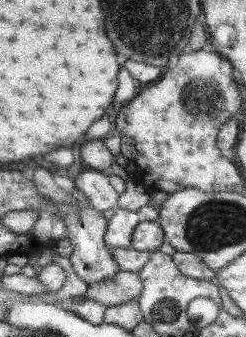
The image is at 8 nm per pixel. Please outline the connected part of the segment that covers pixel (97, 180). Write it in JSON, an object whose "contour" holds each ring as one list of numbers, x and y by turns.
{"contour":[[87,169,79,173,75,181,76,188,89,198,95,210,101,212,117,208,120,194,111,186,108,173]]}

